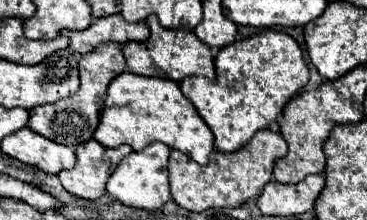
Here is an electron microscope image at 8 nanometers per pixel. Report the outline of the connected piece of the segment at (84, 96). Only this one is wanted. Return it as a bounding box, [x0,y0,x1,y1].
[29,42,125,146]

